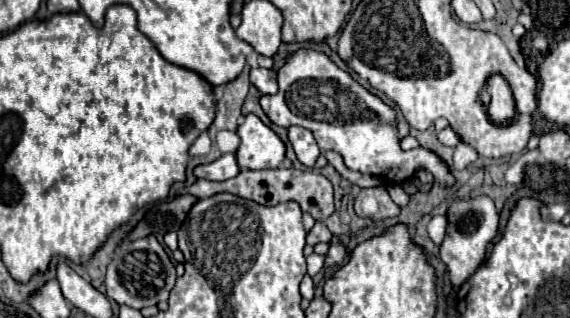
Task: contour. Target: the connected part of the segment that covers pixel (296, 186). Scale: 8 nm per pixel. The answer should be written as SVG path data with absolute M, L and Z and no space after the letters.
M276 168L276 170L242 170L236 178L230 178L228 182L208 182L198 180L196 184L188 186L188 192L196 198L210 198L218 192L230 192L234 196L258 202L262 206L276 206L288 200L294 200L302 206L304 212L312 214L314 220L322 222L328 216L334 214L334 188L330 180L318 172L312 170L296 170L296 168Z

